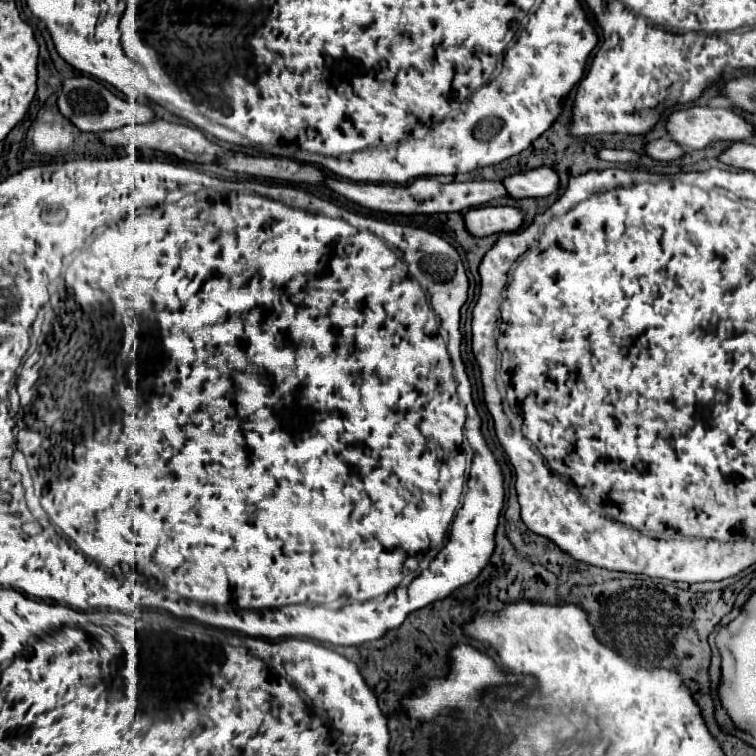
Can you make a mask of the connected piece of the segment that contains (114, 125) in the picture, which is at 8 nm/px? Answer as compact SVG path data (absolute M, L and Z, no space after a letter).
M70 77L62 83L62 91L58 95L56 101L60 113L74 123L78 129L80 127L90 127L90 133L102 133L102 131L112 131L124 125L132 125L132 123L148 123L154 113L150 107L140 105L140 103L132 103L128 99L120 99L114 93L110 93L100 81L92 79L92 77Z

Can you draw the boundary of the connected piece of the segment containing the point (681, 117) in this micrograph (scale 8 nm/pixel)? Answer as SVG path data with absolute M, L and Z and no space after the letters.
M688 107L682 111L674 111L666 121L666 133L672 141L678 141L678 145L686 149L702 149L712 139L720 141L744 141L752 135L752 125L744 121L740 115L736 115L732 109L710 109L710 107Z

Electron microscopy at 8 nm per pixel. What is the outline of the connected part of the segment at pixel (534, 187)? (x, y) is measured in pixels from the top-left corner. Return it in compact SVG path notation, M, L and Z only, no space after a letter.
M538 167L526 173L514 173L502 179L508 197L526 199L526 197L548 197L558 187L558 175L550 167Z

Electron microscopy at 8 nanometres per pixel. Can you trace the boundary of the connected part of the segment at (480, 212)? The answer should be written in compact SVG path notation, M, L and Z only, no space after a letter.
M476 207L464 215L466 231L474 237L510 233L522 225L522 215L514 207Z

